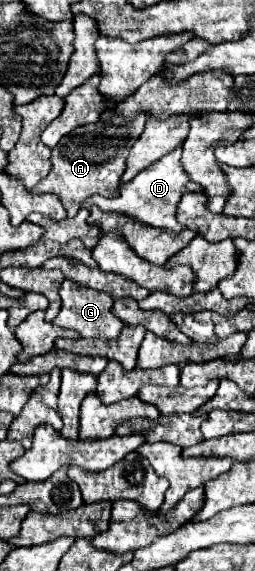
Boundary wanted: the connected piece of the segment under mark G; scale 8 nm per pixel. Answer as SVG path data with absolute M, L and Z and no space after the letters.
M64 280L62 288L60 288L60 296L62 296L62 310L54 320L56 326L74 328L80 332L82 338L102 338L102 340L116 338L120 334L120 330L124 328L122 320L118 320L118 316L114 316L114 312L112 312L112 304L114 304L112 296L106 296L98 290L80 286L72 280Z

